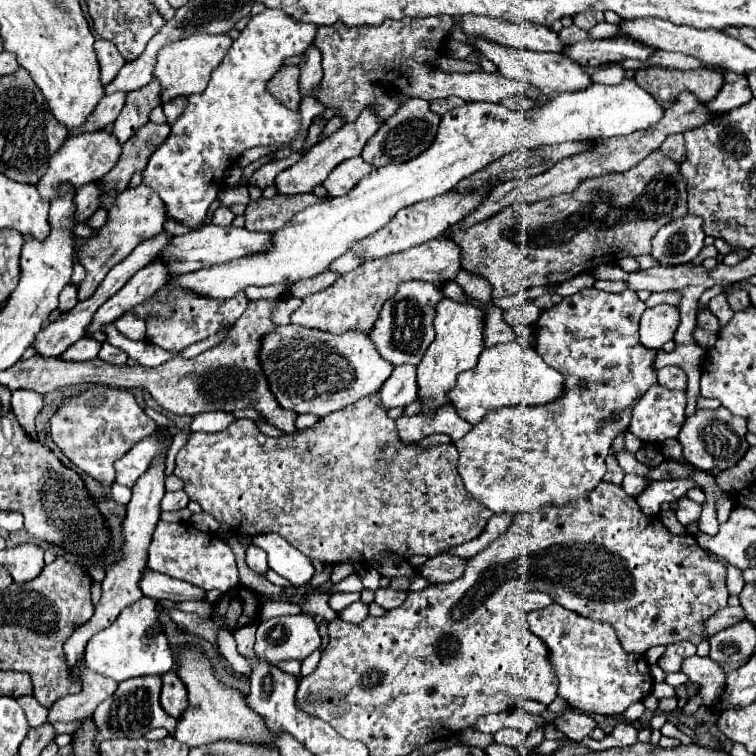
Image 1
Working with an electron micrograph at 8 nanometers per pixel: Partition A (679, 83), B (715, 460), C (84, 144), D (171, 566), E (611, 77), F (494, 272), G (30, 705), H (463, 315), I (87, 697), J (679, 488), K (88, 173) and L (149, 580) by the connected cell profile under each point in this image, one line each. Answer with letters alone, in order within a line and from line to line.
A
B
C K
D
E
F
G
H
I
J
L

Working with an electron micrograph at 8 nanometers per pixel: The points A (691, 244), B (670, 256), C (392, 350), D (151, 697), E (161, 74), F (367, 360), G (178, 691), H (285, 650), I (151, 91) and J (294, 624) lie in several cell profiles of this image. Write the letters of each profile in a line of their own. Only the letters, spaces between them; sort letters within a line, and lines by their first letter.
A B
C
D
E
F
G
H J
I

